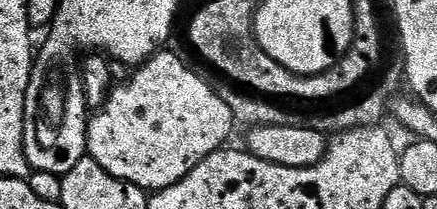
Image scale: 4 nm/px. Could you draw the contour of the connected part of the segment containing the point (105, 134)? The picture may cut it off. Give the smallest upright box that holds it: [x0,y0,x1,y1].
[85,49,236,193]

